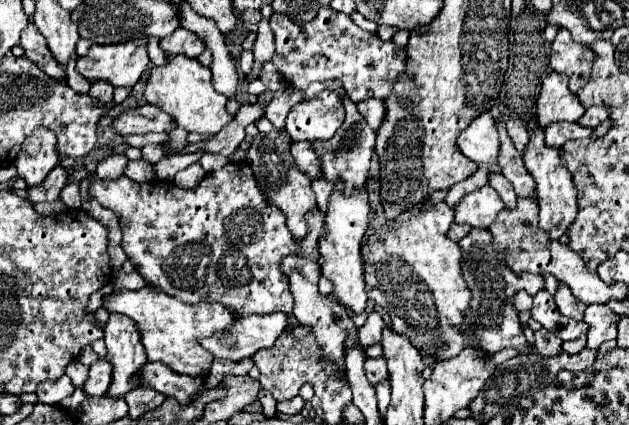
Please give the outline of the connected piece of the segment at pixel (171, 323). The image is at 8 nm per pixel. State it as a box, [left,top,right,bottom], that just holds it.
[102,287,234,375]

